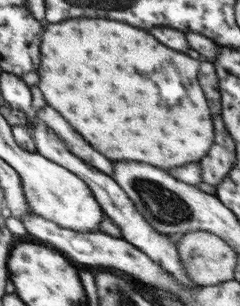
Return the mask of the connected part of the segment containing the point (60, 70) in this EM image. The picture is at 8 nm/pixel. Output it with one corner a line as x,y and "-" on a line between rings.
82,19
82,21
64,21
60,25
50,25
46,29
46,41
44,41
44,63
42,63
42,69
40,69
40,75
42,75
42,91
46,93
46,99
48,103
58,109
96,149
100,149
104,155
108,155
110,159
114,161
146,161
150,165
158,165
158,167
164,167
164,169
172,169
172,167
180,167
180,165
186,165
186,163
194,163
194,161
200,161
210,145
214,143
214,125
212,117
210,117
210,109
208,109
208,103
206,103
206,97
199,81
196,79
198,75
199,65
202,61
192,59
184,53
178,53
174,49
170,49
168,45
160,43
154,35
150,35
148,31
144,29
138,29
138,27
132,27
132,25
126,25
122,21
110,21
110,19

